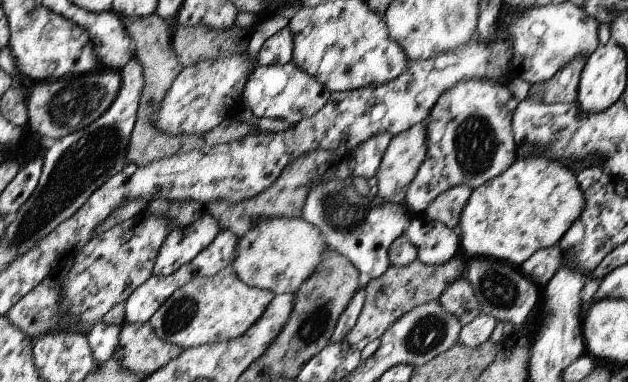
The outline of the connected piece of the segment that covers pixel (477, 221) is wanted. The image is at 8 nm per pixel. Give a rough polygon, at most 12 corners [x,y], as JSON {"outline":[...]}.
{"outline":[[517,157],[472,190],[461,250],[519,268],[586,207],[570,167]]}

